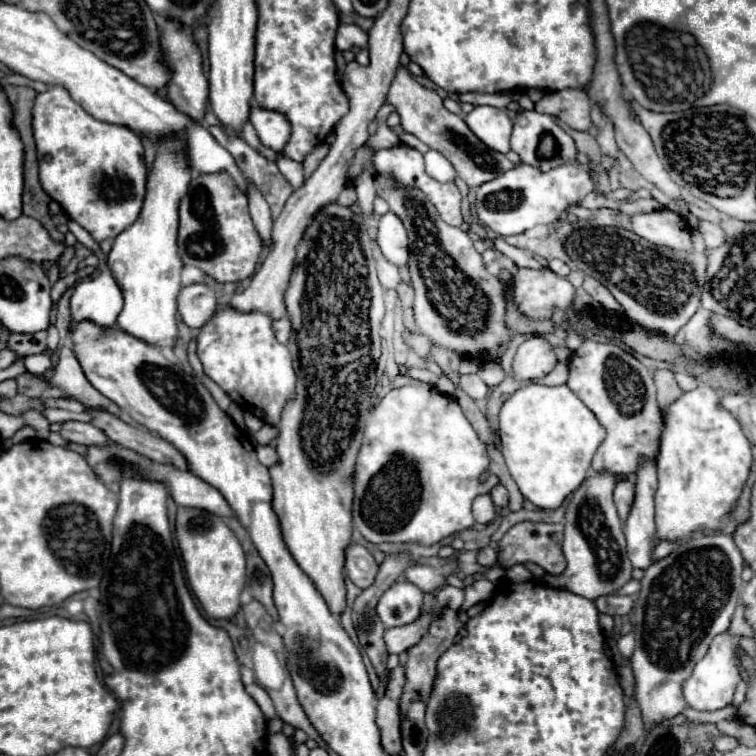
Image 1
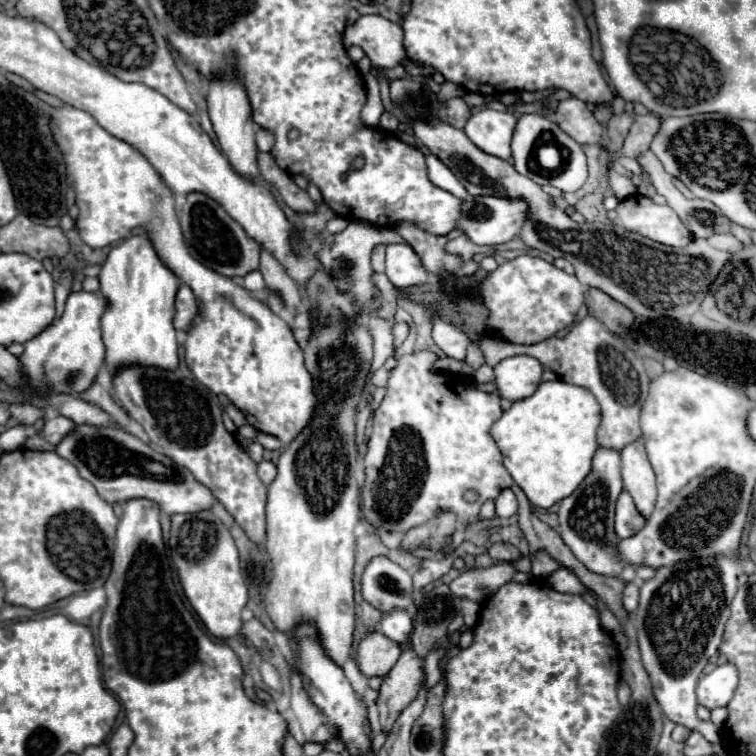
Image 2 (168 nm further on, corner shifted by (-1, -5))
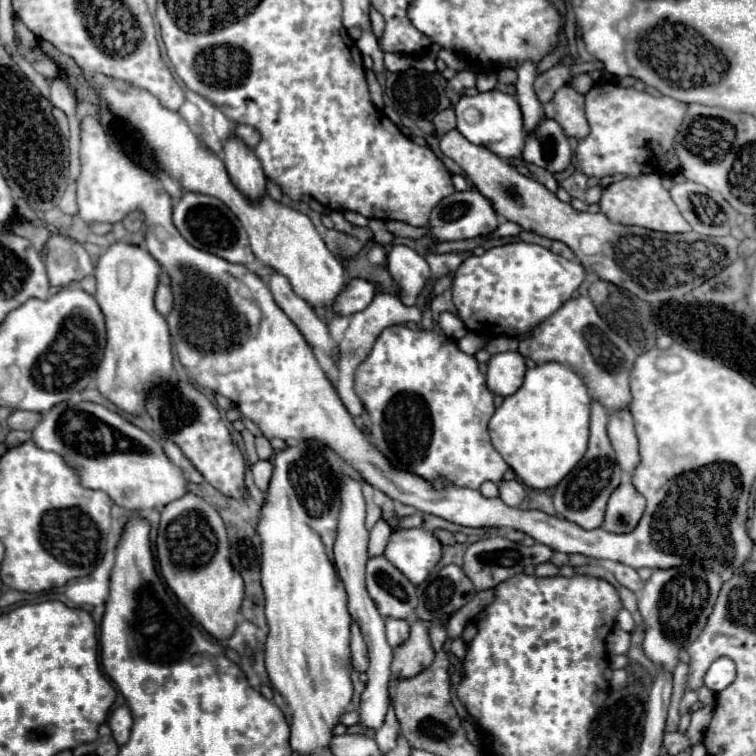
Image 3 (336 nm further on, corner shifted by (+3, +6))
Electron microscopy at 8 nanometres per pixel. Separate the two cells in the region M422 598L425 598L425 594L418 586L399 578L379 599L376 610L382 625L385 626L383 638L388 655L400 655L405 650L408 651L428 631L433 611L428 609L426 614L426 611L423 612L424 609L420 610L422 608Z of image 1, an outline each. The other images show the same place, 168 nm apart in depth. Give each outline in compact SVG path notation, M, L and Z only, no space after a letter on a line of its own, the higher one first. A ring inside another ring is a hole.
M407 580L394 582L377 604L377 613L385 629L405 626L416 621L422 614L422 598L425 594Z
M428 609L427 614L426 611L422 612L420 617L411 624L385 629L383 638L388 655L400 655L417 644L428 631L428 627L430 627L432 613L432 609Z

